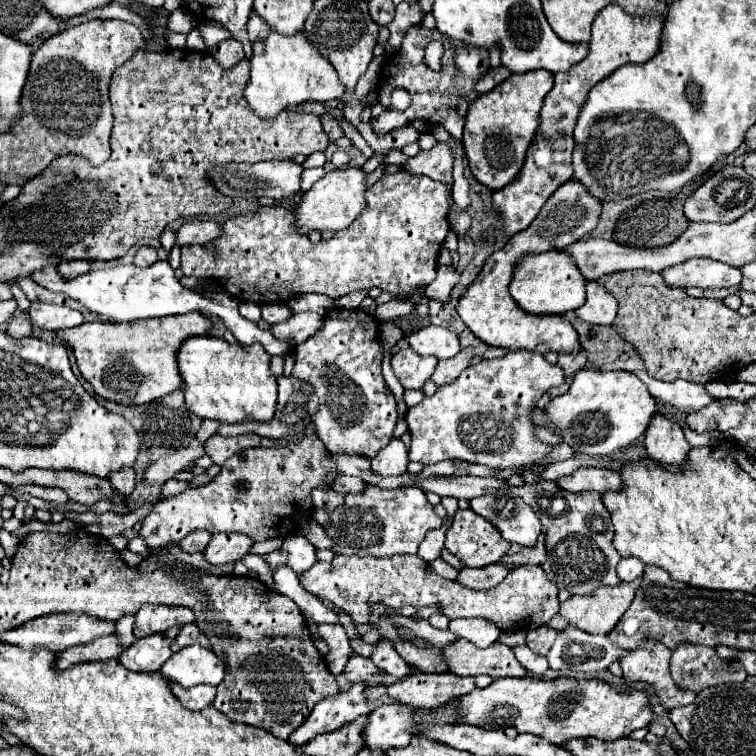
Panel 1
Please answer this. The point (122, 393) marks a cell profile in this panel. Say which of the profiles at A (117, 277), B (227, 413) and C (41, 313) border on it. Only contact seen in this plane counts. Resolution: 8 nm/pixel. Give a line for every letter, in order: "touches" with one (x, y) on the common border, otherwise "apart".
A: touches (159, 317)
B: touches (176, 356)
C: touches (71, 327)

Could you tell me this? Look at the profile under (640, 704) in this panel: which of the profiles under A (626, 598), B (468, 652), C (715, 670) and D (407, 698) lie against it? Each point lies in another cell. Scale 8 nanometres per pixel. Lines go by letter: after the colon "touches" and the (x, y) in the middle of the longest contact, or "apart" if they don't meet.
A: apart
B: touches (512, 677)
C: apart
D: touches (462, 696)

